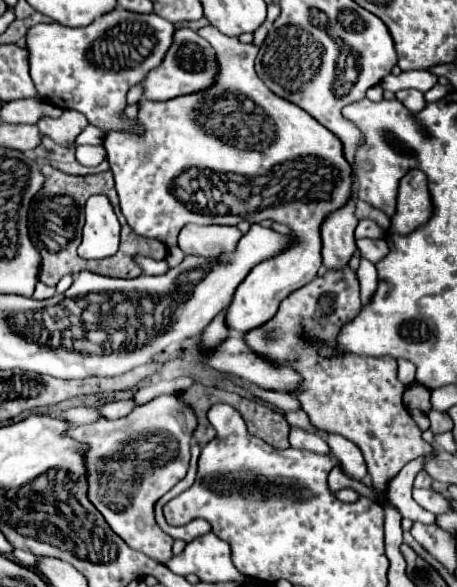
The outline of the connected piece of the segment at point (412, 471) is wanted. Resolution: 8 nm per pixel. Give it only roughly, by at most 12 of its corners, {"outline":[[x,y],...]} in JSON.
{"outline":[[424,458],[408,462],[388,484],[388,500],[404,518],[436,524],[436,516],[412,498]]}

